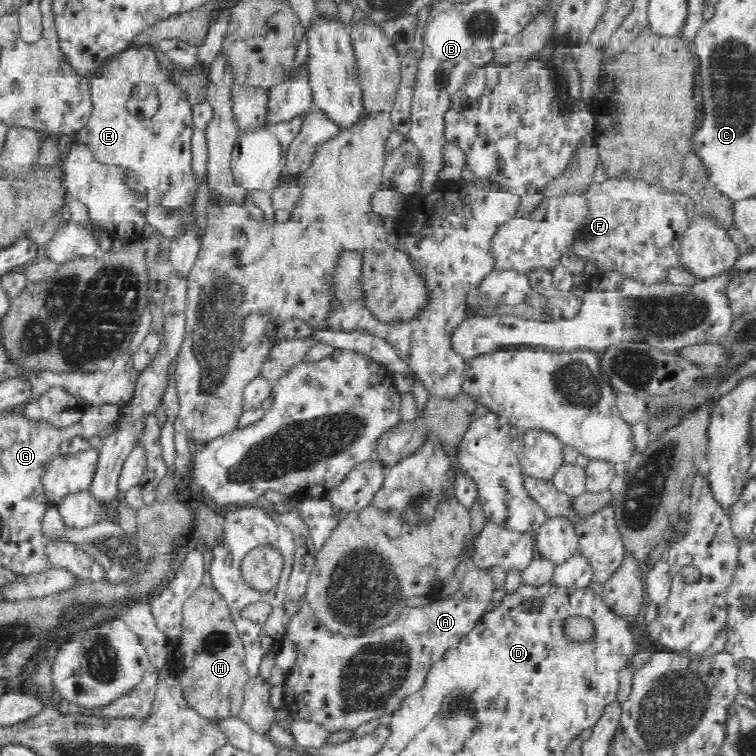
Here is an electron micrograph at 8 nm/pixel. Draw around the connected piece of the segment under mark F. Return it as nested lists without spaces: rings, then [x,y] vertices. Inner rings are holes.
[[[623,173],[621,176],[610,176],[602,184],[593,182],[586,188],[586,192],[580,194],[544,197],[526,218],[516,216],[510,222],[504,222],[494,234],[491,244],[491,252],[494,254],[493,270],[526,274],[532,269],[554,268],[554,262],[558,264],[562,252],[572,252],[582,256],[584,261],[594,262],[598,274],[616,273],[646,285],[668,283],[668,270],[674,266],[683,266],[681,237],[695,214],[694,196],[680,186],[664,186],[644,181],[640,176],[627,176]],[[554,241],[562,244],[568,241],[570,246],[554,248]]]

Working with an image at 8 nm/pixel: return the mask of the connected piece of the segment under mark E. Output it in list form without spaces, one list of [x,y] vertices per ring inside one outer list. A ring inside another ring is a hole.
[[[133,46],[110,56],[102,64],[99,71],[90,77],[92,112],[75,139],[84,142],[102,164],[135,171],[139,184],[147,190],[149,205],[162,206],[170,215],[176,211],[188,211],[192,215],[192,220],[186,226],[182,226],[180,232],[172,234],[169,246],[173,273],[187,276],[193,269],[202,246],[192,209],[196,190],[201,183],[193,168],[193,100],[183,87],[168,78],[169,74],[156,57],[149,47]],[[142,80],[146,84],[155,85],[158,94],[158,112],[149,119],[132,115],[126,108],[126,102],[132,96],[132,88],[138,82],[142,84]]]

